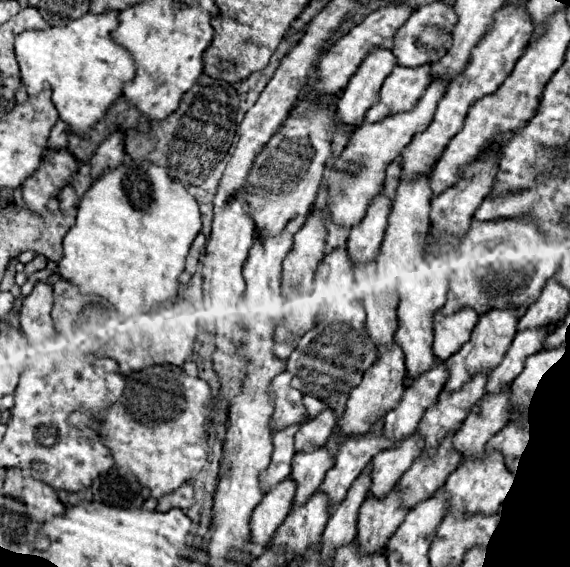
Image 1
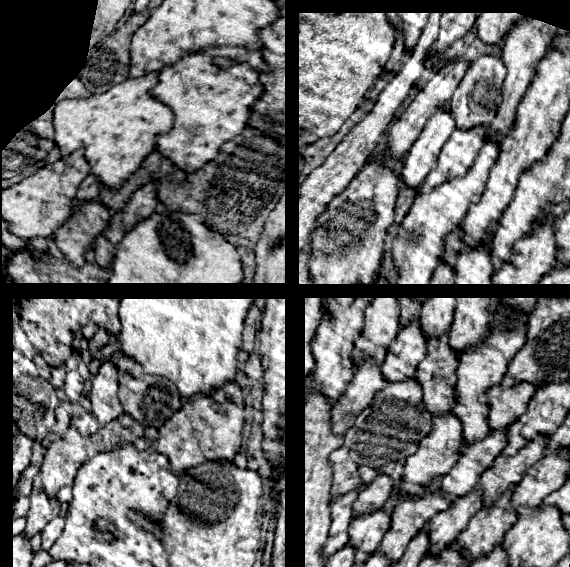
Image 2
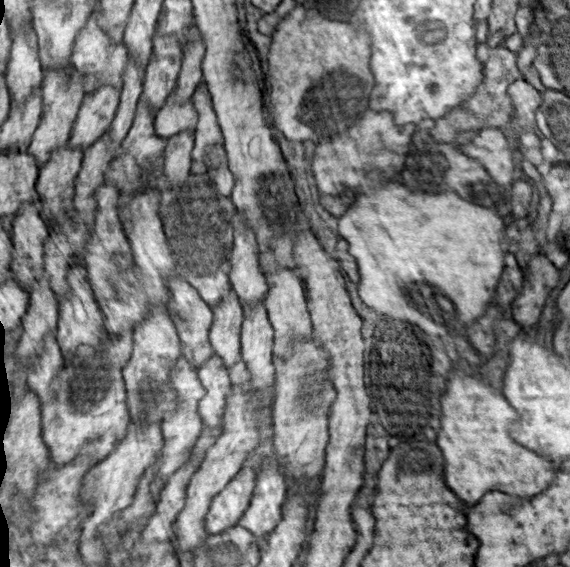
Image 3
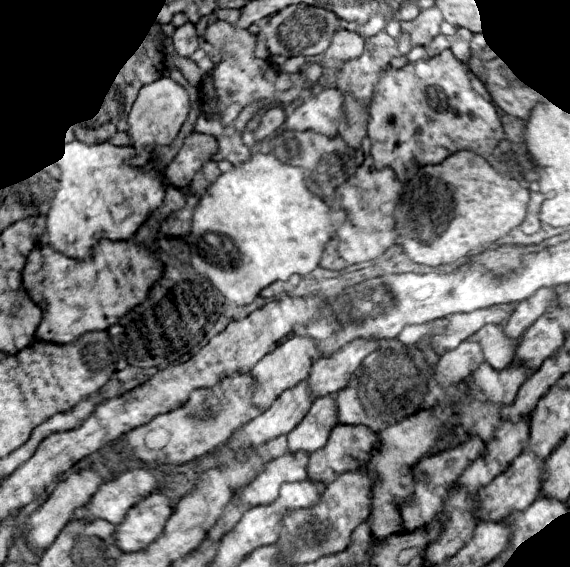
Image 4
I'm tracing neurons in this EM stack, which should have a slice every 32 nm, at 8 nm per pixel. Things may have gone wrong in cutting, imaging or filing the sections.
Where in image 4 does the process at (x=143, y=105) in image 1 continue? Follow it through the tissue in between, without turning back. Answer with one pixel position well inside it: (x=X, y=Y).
(x=76, y=297)

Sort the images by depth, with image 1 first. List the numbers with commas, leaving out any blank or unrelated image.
1, 2, 3, 4

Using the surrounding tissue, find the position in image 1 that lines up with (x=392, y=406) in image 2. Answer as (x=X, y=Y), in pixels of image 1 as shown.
(x=336, y=328)

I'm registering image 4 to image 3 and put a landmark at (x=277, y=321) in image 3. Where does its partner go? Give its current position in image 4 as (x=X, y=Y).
(x=286, y=382)

